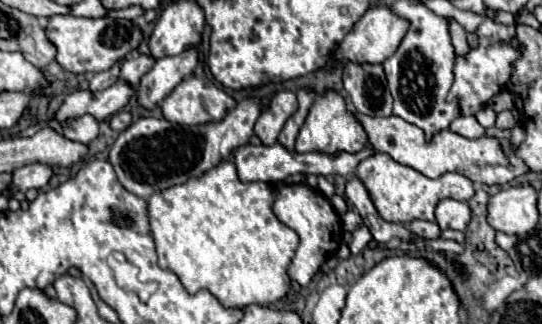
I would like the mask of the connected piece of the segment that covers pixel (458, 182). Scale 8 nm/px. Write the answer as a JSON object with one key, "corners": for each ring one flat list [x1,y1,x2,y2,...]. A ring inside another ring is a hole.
{"corners":[[375,152,371,158,365,158,357,166,357,176,367,188,379,216,387,222,413,222,413,220,427,220,435,222,435,206,445,198,453,200,469,200,475,190,473,182,461,174,443,174,439,178,427,178,421,172,395,162,389,154]]}

